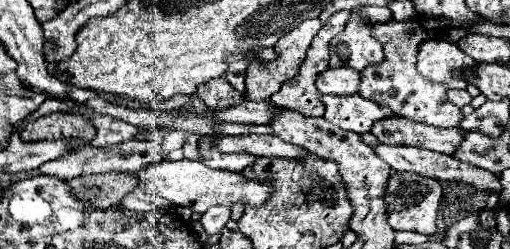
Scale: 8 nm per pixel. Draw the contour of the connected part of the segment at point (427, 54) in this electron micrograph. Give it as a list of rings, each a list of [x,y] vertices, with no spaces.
[[[430,38],[430,40],[424,40],[420,44],[420,50],[418,50],[418,60],[416,60],[416,68],[418,68],[418,74],[420,76],[426,76],[428,80],[432,82],[438,82],[438,84],[446,84],[448,88],[466,88],[468,82],[464,78],[456,78],[452,76],[450,72],[452,70],[468,70],[470,66],[474,66],[474,60],[470,60],[470,56],[466,56],[464,52],[460,52],[460,48],[452,42],[446,42],[442,38]]]

